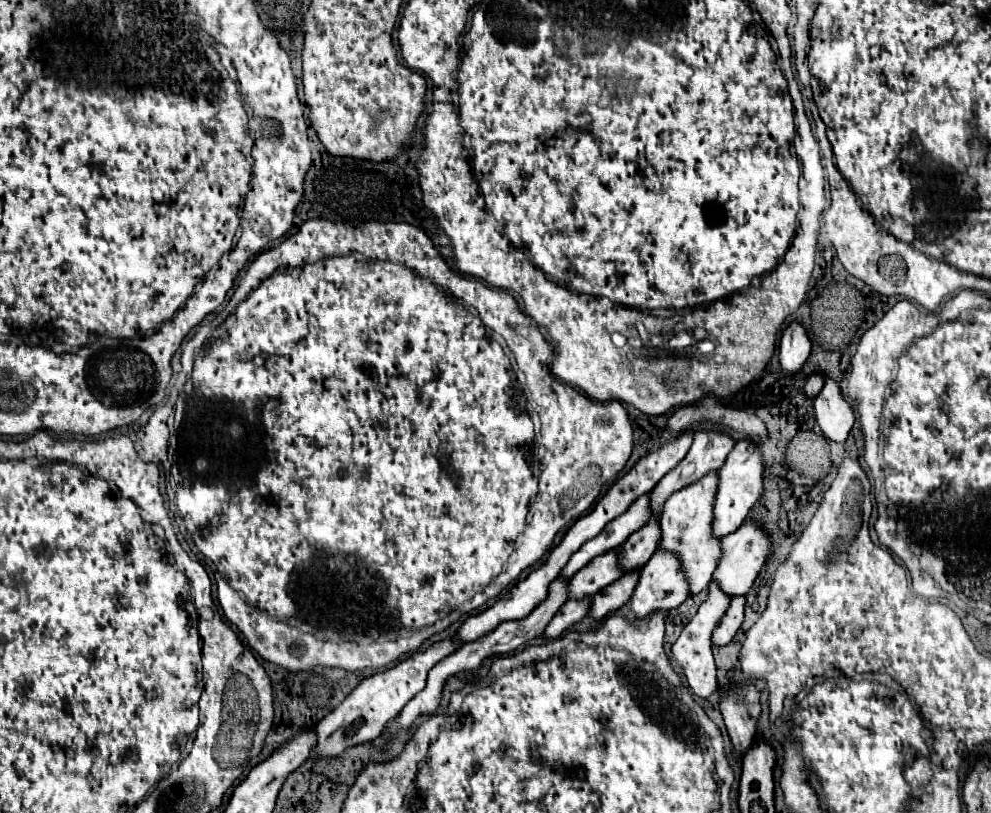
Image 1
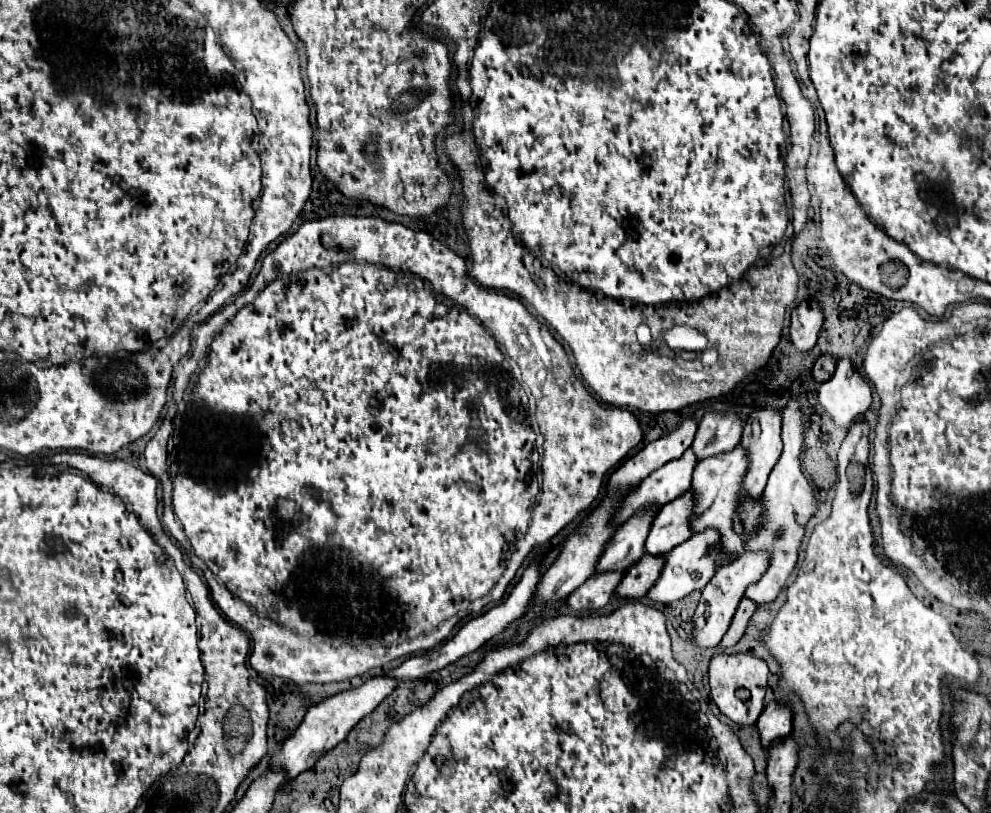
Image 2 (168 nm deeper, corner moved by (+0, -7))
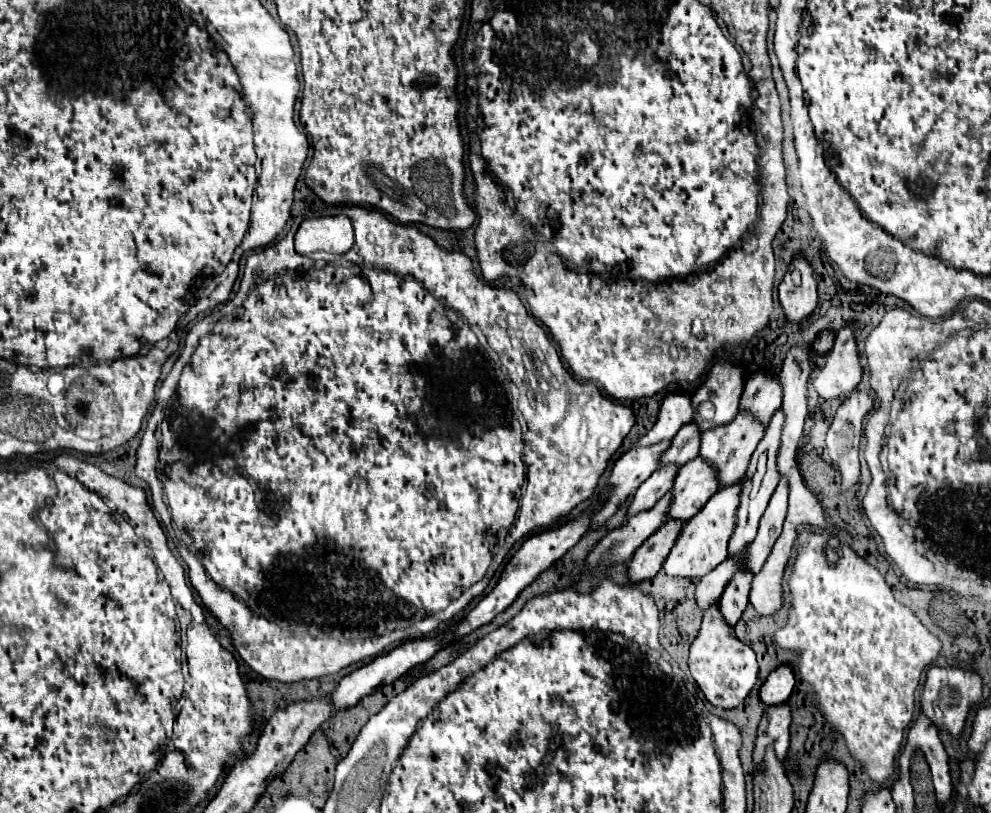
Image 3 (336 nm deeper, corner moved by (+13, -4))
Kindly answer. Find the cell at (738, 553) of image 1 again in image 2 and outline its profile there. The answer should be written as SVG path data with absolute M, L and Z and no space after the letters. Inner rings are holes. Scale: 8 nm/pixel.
M789 400L785 410L783 410L783 454L779 458L779 462L773 466L771 474L769 474L769 482L765 488L765 496L763 496L763 504L765 504L765 514L763 514L763 528L759 534L751 536L751 540L745 540L745 550L769 550L773 552L771 558L771 566L769 570L763 574L763 578L759 582L755 582L753 586L749 586L749 590L745 592L747 598L755 600L757 604L769 604L775 602L775 598L779 596L785 580L789 578L789 574L793 572L795 564L797 564L797 552L799 546L803 542L805 536L805 526L807 522L815 516L817 512L817 498L813 494L813 488L807 480L807 476L803 474L801 468L801 452L803 452L803 436L805 436L805 428L807 422L803 420L803 412L801 412L801 402L797 400ZM775 530L783 530L781 538L775 538Z

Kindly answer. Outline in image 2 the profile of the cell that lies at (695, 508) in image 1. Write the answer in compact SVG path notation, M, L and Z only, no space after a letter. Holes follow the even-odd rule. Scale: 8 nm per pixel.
M739 444L735 450L731 452L723 452L717 456L709 456L703 458L693 472L693 494L695 494L695 516L693 516L693 530L701 532L707 526L715 526L721 532L721 544L725 548L725 560L731 560L733 554L741 554L743 542L741 538L733 532L733 516L737 510L737 502L739 502L739 494L741 494L741 486L743 486L743 478L745 472L749 468L749 458L745 448Z

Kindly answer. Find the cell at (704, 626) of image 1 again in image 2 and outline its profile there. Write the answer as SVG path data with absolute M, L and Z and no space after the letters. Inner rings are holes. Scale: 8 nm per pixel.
M765 550L743 552L741 558L737 558L731 564L725 564L725 566L719 568L719 572L703 588L701 600L699 600L695 616L693 616L693 638L699 646L717 646L721 642L723 634L727 632L727 628L731 624L731 618L737 610L739 600L745 596L747 586L759 582L759 578L769 568L769 560L771 560L771 554L765 552Z

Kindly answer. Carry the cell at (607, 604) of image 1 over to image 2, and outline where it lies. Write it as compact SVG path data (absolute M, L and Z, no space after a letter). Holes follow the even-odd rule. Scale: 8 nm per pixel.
M643 554L625 574L621 584L617 586L617 594L623 598L643 598L647 590L659 580L661 570L665 566L665 556Z

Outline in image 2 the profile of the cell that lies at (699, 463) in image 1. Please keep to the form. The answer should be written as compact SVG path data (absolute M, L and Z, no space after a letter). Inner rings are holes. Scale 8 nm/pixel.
M707 412L701 422L697 436L693 440L693 450L701 458L715 456L719 452L729 452L741 442L743 422L735 412Z

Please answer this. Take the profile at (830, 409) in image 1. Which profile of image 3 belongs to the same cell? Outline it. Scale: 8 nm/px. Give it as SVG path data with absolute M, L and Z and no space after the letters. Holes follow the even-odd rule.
M844 327L836 333L836 341L832 351L828 353L826 365L820 369L816 379L812 381L816 393L822 401L830 399L846 399L854 393L860 383L862 367L858 363L858 349L854 341L852 329Z

